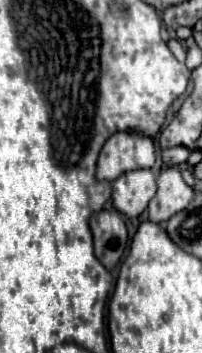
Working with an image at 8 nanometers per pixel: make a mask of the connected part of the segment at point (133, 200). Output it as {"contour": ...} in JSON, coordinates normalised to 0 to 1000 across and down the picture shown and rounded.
{"contour":[[[743,479],[614,490],[554,518],[554,581],[634,615],[683,615],[772,552],[772,513]]]}

